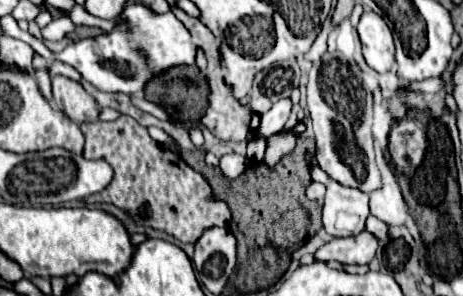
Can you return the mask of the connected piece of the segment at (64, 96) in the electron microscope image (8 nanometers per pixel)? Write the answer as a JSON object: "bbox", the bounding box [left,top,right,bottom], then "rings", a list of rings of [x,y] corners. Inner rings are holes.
{"bbox":[51,76,99,124],"rings":[[[53,76],[51,84],[57,108],[65,112],[73,122],[83,124],[83,122],[95,122],[99,118],[95,98],[87,94],[79,82],[69,80],[65,76]]]}

